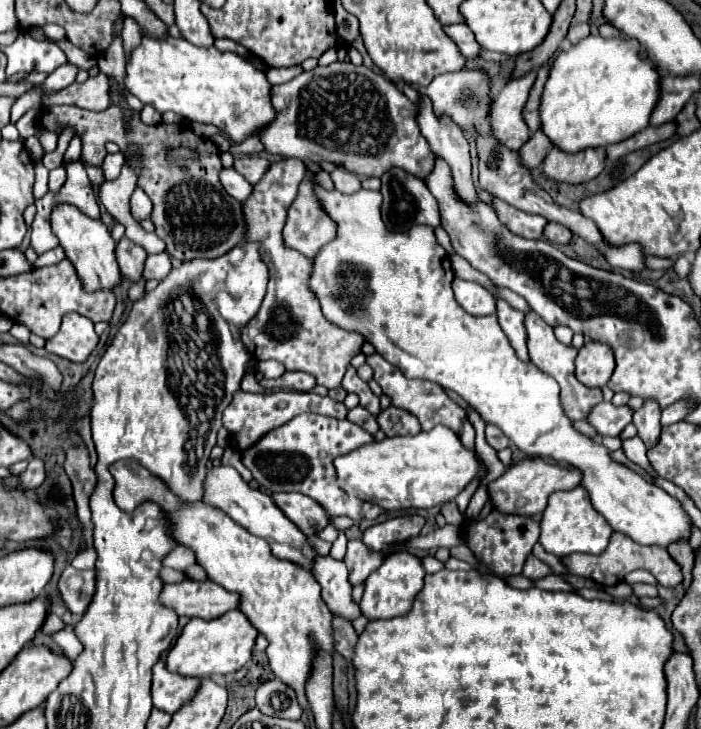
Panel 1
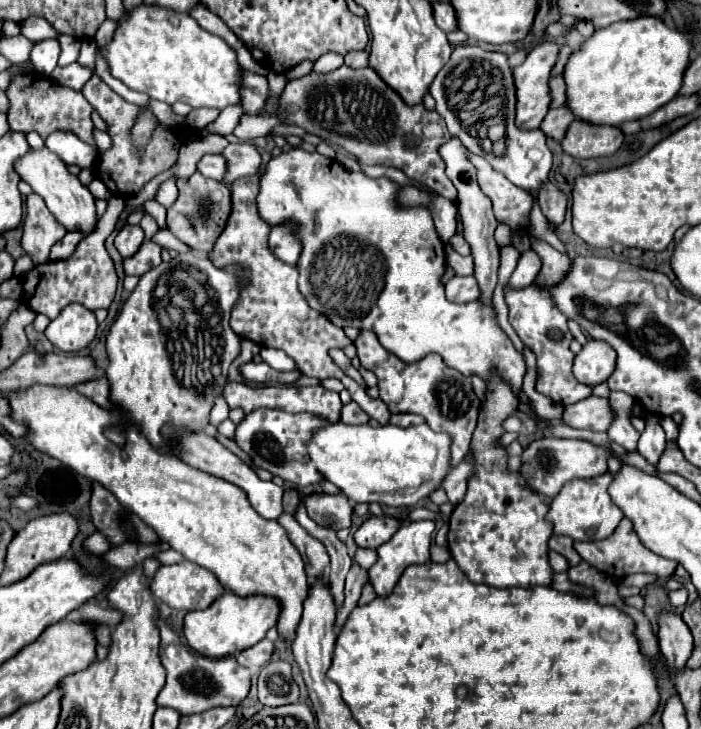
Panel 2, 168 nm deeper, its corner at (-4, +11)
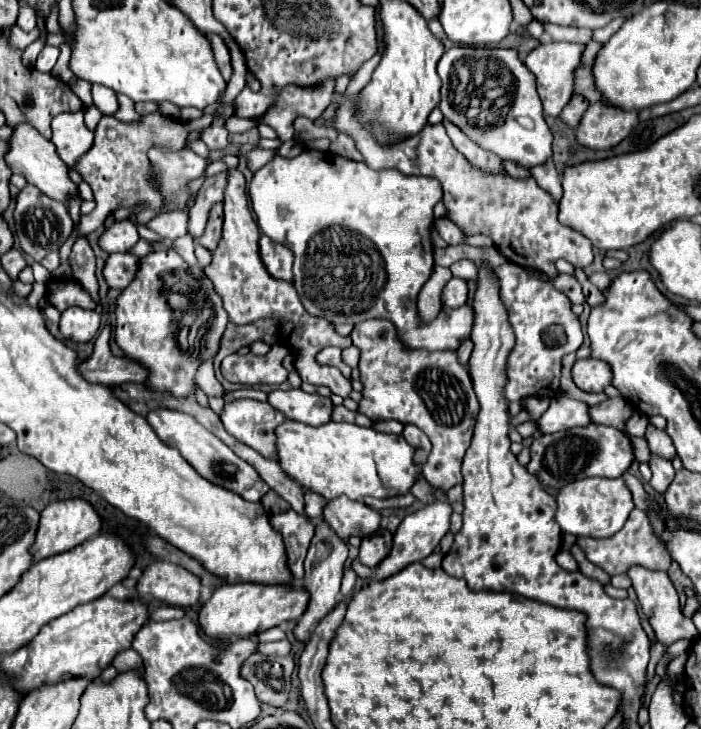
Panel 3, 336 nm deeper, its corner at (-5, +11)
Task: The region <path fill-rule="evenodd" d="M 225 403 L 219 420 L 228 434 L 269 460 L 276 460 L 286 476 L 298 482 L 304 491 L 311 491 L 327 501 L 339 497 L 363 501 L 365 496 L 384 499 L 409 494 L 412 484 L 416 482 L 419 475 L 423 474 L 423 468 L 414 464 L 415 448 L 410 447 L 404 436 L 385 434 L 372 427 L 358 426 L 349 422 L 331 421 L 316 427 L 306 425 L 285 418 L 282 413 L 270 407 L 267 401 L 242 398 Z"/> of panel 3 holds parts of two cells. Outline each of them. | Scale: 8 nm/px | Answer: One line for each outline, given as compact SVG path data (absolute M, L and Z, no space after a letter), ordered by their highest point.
M242 398L225 403L219 420L226 432L269 460L276 460L274 429L287 418L267 401Z
M286 419L274 429L274 434L276 461L286 476L298 482L304 491L311 491L327 501L339 497L363 501L365 496L384 499L409 494L412 484L416 482L419 475L423 474L423 468L414 464L415 448L410 447L404 436L385 434L372 427L334 421L314 427Z

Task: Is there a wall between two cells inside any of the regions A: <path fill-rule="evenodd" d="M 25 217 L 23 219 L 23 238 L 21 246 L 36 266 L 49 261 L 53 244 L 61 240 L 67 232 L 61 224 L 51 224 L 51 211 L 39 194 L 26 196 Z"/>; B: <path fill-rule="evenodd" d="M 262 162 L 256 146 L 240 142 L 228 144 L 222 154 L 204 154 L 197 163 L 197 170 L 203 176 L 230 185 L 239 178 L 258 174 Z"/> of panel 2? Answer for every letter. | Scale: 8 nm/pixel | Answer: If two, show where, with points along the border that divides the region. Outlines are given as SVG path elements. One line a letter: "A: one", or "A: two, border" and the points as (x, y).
A: one
B: two, border (222, 154), (227, 161), (227, 173), (222, 180), (223, 182)

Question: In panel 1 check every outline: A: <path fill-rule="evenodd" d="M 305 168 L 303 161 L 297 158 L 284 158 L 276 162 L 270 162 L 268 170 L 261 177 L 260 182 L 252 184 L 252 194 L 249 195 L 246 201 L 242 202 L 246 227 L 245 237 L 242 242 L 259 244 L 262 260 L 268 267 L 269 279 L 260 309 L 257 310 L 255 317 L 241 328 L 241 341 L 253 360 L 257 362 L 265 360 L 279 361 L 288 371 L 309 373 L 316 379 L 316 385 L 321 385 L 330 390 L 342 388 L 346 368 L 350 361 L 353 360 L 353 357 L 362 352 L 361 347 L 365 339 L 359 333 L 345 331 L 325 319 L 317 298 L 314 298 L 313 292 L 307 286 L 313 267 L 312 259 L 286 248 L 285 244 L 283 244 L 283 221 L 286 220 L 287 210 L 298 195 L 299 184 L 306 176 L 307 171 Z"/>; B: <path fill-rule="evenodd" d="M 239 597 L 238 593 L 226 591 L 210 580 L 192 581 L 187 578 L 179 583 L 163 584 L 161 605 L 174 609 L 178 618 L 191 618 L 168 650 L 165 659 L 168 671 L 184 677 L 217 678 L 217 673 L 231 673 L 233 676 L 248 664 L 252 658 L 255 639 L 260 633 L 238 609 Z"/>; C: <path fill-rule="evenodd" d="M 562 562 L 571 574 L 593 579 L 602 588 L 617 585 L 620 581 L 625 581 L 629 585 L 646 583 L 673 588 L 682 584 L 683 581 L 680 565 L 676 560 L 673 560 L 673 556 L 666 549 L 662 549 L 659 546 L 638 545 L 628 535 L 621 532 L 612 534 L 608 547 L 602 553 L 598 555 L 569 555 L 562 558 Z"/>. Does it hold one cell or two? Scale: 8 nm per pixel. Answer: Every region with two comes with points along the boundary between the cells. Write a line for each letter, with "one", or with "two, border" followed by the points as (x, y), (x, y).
A: one
B: two, border (237, 608), (229, 609), (215, 618), (205, 619), (196, 616), (191, 618)
C: two, border (624, 580), (632, 570), (644, 568), (654, 577), (657, 584)

